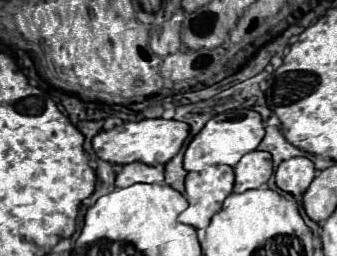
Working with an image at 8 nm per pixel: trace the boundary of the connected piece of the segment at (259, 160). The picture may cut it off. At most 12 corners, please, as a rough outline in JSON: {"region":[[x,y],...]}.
{"region":[[251,151],[235,169],[235,193],[259,189],[273,173],[271,153]]}

